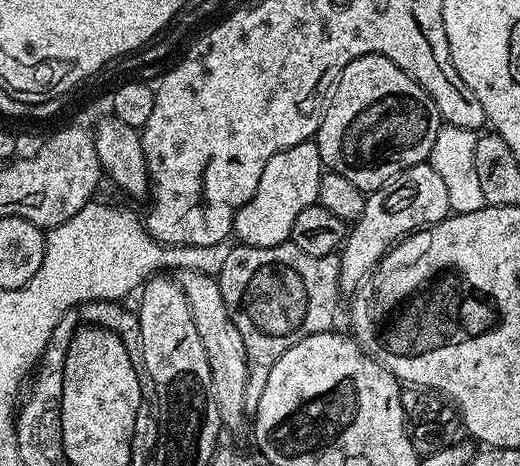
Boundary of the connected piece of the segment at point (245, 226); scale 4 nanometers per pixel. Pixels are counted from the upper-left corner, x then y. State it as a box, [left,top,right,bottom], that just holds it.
[234,139,325,248]

